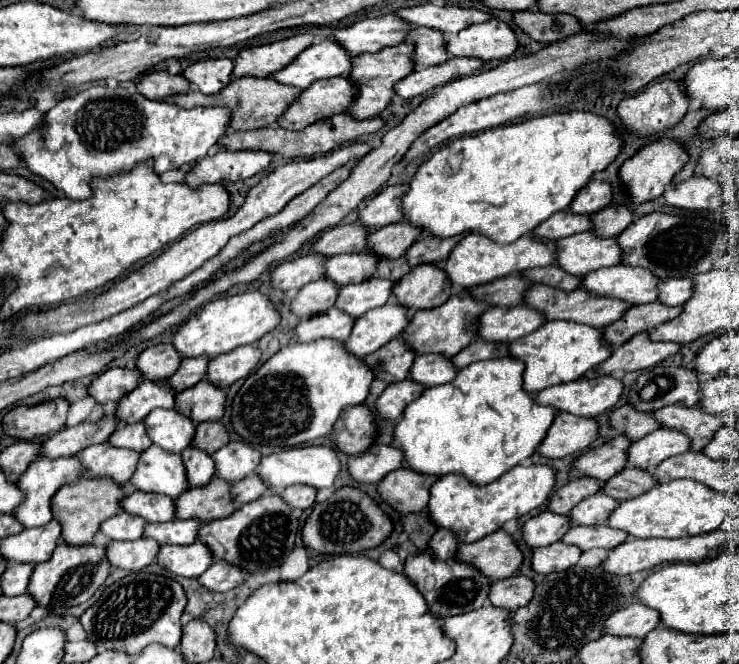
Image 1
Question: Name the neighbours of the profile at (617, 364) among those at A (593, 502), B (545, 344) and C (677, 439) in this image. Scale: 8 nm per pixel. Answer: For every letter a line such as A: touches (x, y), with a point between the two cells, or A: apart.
A: apart
B: touches (607, 359)
C: apart

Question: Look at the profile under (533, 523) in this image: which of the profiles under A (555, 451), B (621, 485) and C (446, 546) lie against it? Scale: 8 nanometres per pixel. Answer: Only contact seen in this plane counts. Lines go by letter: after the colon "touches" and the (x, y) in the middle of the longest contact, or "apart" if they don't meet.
A: apart
B: apart
C: apart

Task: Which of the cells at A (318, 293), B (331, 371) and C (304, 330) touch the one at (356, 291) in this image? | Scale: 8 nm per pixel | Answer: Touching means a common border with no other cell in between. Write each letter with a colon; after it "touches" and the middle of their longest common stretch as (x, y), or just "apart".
A: touches (336, 296)
B: apart
C: touches (344, 312)

